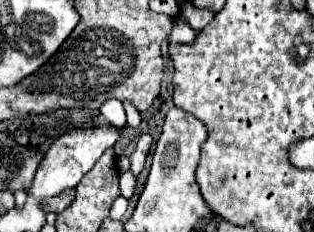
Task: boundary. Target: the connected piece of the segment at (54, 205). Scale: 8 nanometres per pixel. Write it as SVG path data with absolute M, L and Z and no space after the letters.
M66 190L64 194L60 194L60 196L56 196L56 198L50 198L50 200L46 202L46 210L48 210L48 212L54 212L54 214L64 212L64 210L72 204L74 194L76 194L74 190Z

